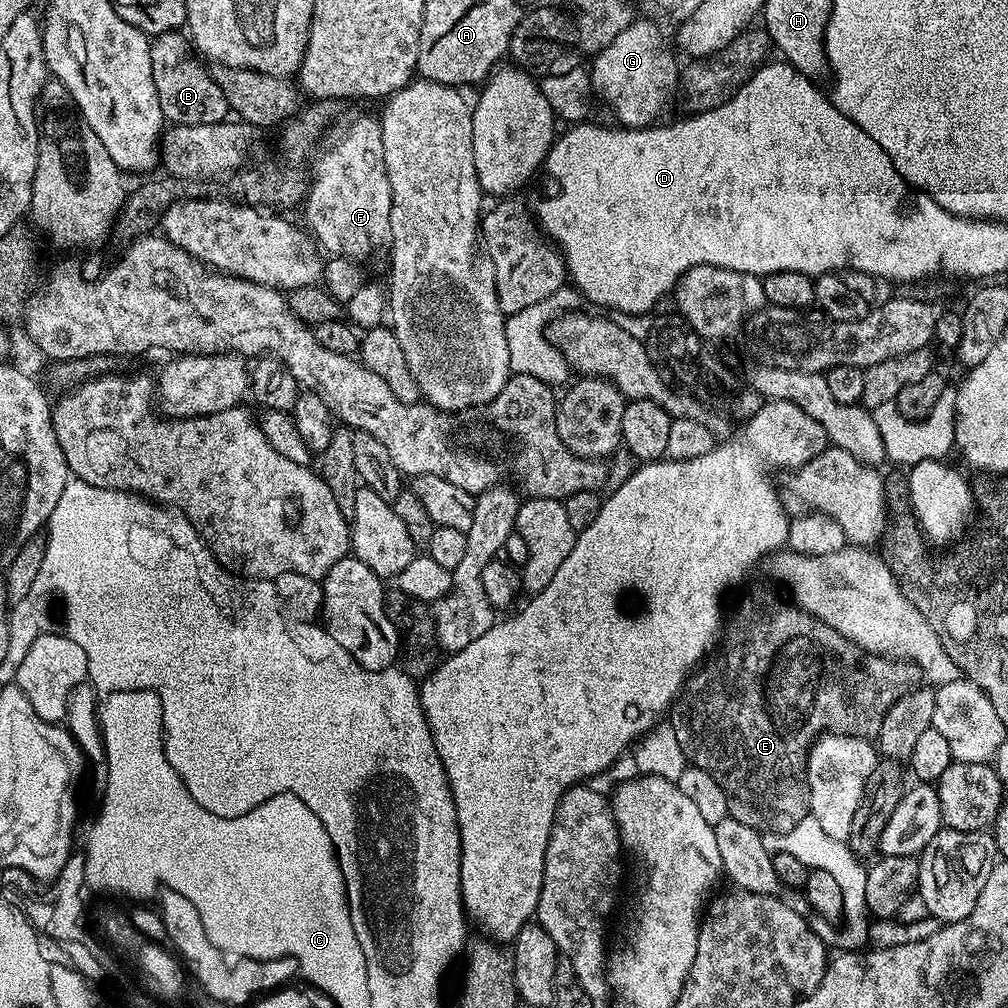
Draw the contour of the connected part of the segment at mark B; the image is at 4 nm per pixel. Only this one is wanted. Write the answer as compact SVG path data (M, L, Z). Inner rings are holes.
M183 31L163 32L151 41L150 70L154 90L158 92L158 106L162 110L165 121L169 125L185 124L186 126L206 126L207 124L222 124L229 119L230 109L226 102L226 94L218 90L211 71L206 67L205 61L194 54L194 45Z

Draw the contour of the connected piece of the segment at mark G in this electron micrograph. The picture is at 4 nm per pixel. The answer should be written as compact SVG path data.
M644 16L634 18L591 61L591 87L614 110L623 127L642 128L655 123L672 96L672 88L679 85L679 63L676 64L660 31L655 21Z

